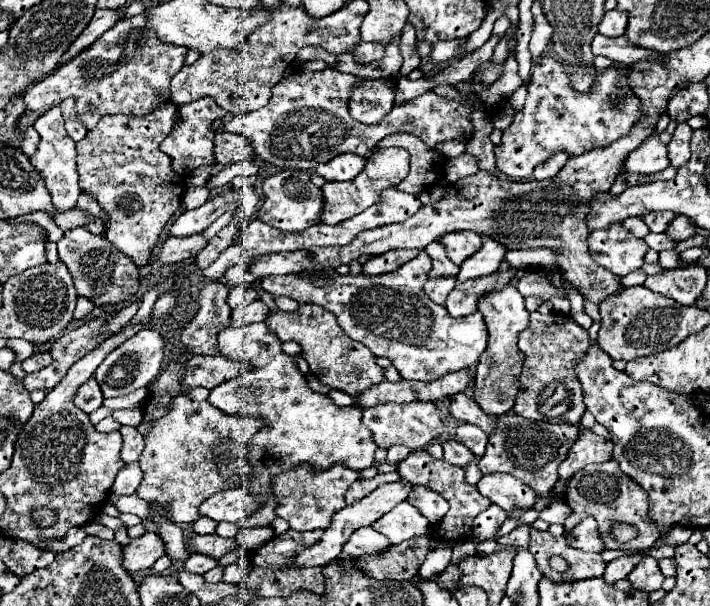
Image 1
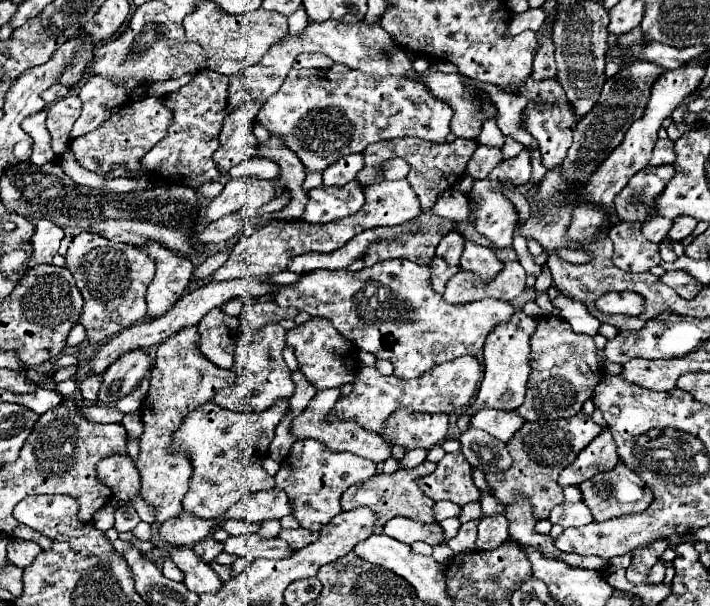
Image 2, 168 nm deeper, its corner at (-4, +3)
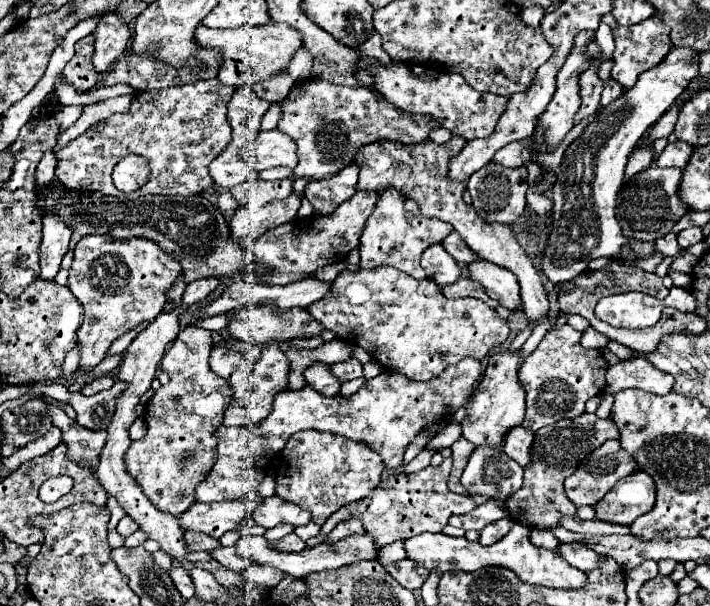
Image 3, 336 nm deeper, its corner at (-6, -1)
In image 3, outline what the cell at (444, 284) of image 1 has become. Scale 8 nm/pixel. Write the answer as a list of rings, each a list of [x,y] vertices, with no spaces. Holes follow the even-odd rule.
[[[434,244],[424,250],[422,268],[426,270],[426,276],[434,280],[440,288],[456,282],[456,278],[460,278],[462,274],[458,262],[454,262],[454,258],[442,248],[442,244]]]

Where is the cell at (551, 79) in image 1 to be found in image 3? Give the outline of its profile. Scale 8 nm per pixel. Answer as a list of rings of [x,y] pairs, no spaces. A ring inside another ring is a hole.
[[[486,164],[482,170],[474,172],[468,180],[468,192],[472,196],[472,206],[476,208],[478,216],[486,222],[486,224],[504,224],[504,226],[512,226],[524,212],[526,208],[526,184],[528,172],[526,168],[504,168],[498,164]]]

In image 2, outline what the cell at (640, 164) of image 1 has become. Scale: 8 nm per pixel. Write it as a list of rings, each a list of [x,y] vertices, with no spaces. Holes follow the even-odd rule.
[[[658,140],[654,148],[654,156],[650,160],[650,166],[660,166],[660,164],[672,164],[676,160],[674,154],[674,142],[672,140]]]

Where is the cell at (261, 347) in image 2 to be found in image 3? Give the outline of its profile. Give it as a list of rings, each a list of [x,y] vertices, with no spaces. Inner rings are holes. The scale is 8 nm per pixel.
[[[268,342],[262,344],[260,350],[260,358],[258,362],[252,364],[252,376],[250,376],[250,390],[238,398],[232,400],[230,406],[224,412],[224,426],[256,426],[258,422],[262,422],[270,410],[272,410],[272,400],[278,392],[286,390],[288,386],[288,370],[290,370],[290,360],[286,358],[286,354],[280,350],[278,342]]]

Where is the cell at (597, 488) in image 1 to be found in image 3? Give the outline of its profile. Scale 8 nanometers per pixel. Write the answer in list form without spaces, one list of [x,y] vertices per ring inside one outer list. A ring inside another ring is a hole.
[[[636,470],[630,478],[622,478],[616,486],[594,506],[596,518],[604,522],[616,522],[630,526],[638,516],[650,512],[656,502],[656,486],[654,480]]]

